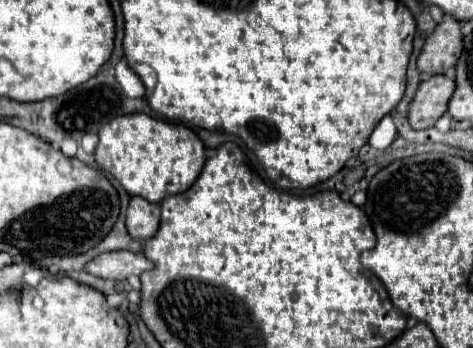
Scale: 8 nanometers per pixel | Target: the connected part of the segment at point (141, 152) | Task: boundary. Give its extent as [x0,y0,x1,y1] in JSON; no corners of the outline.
[94,113,206,203]

